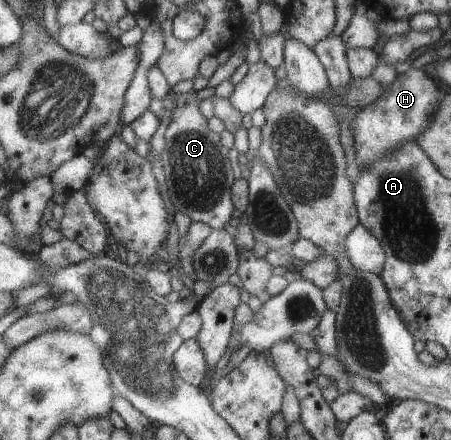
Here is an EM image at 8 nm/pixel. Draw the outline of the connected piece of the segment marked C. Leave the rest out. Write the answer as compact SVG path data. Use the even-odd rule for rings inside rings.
M196 91L188 93L170 92L178 100L174 108L174 120L165 134L166 148L162 153L167 170L168 194L176 211L186 213L193 222L211 225L216 230L227 230L232 234L229 221L233 218L235 206L232 200L232 185L235 181L228 151L220 141L219 133L210 130L208 120L200 112L202 99L196 98Z

